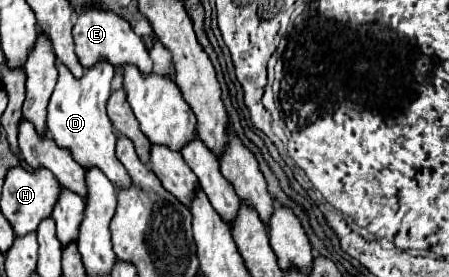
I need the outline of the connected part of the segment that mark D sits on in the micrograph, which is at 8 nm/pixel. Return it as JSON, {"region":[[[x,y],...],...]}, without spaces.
{"region":[[[101,59],[99,67],[85,69],[83,77],[79,79],[71,75],[71,71],[61,63],[57,63],[57,71],[57,87],[47,105],[49,135],[55,139],[55,143],[59,143],[59,147],[67,147],[81,167],[99,167],[117,187],[127,187],[129,175],[115,155],[113,123],[105,113],[105,103],[111,95],[111,79],[115,69],[107,65],[105,59]]]}

